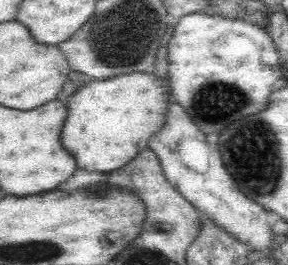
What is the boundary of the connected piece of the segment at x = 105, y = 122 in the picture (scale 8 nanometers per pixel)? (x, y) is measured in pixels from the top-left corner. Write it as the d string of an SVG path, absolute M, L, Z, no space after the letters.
M132 72L110 77L110 79L91 79L90 83L86 83L75 91L74 95L69 96L65 103L67 114L60 141L70 156L74 157L77 172L114 171L134 160L134 157L149 145L152 135L162 127L163 111L167 104L166 99L162 97L167 97L168 94L170 94L169 87L161 85L151 73Z

